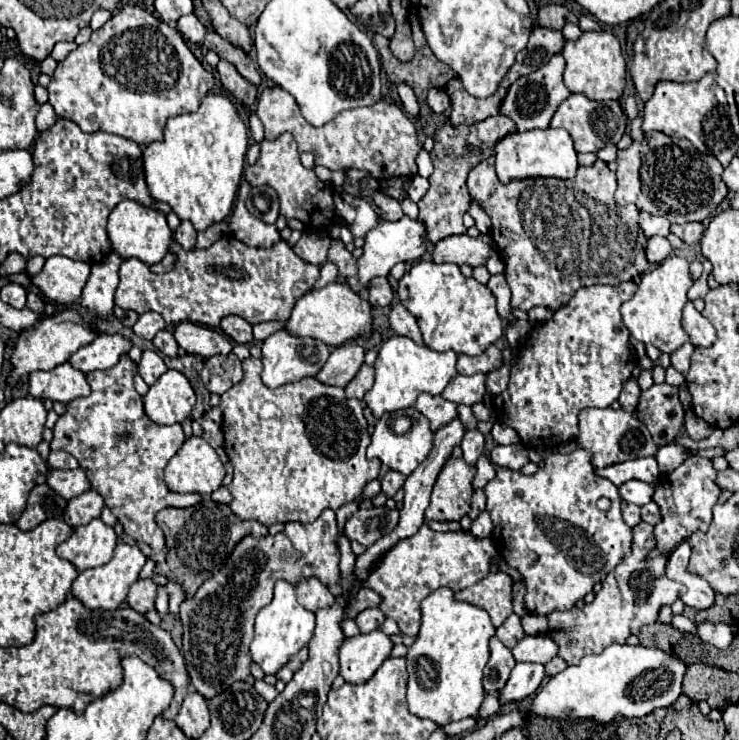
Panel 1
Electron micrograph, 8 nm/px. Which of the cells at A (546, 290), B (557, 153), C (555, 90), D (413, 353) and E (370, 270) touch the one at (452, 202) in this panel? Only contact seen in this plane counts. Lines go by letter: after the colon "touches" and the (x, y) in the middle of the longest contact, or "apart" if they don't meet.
A: touches (469, 173)
B: touches (501, 138)
C: touches (510, 118)
D: apart
E: touches (424, 227)

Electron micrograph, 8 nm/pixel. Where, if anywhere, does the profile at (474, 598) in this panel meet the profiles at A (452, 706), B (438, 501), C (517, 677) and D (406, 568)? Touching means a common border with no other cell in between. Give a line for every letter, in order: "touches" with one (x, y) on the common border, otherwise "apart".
A: touches (476, 606)
B: apart
C: apart
D: touches (475, 582)

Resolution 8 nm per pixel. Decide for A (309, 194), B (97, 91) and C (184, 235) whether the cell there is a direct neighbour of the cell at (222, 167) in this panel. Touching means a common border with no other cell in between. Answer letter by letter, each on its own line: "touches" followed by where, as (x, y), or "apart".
A: touches (243, 174)
B: touches (175, 116)
C: touches (191, 222)

